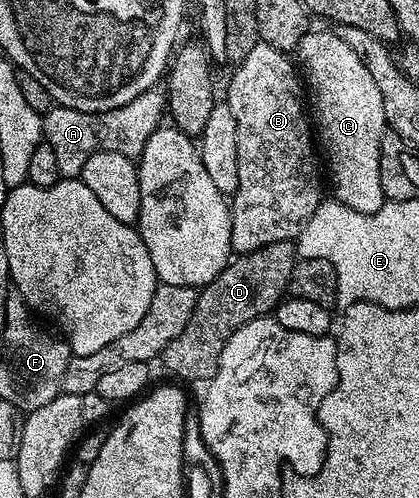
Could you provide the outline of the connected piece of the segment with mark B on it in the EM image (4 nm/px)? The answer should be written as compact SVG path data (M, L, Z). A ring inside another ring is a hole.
M258 41L249 56L245 56L245 60L241 60L232 69L235 71L232 72L231 83L227 86L225 101L236 120L237 188L229 198L231 248L236 255L251 254L257 248L265 248L274 242L298 239L301 228L309 220L309 216L313 216L321 201L313 126L309 121L308 111L307 114L303 111L305 86L296 63L292 59L291 63L289 59L291 58L286 53Z

